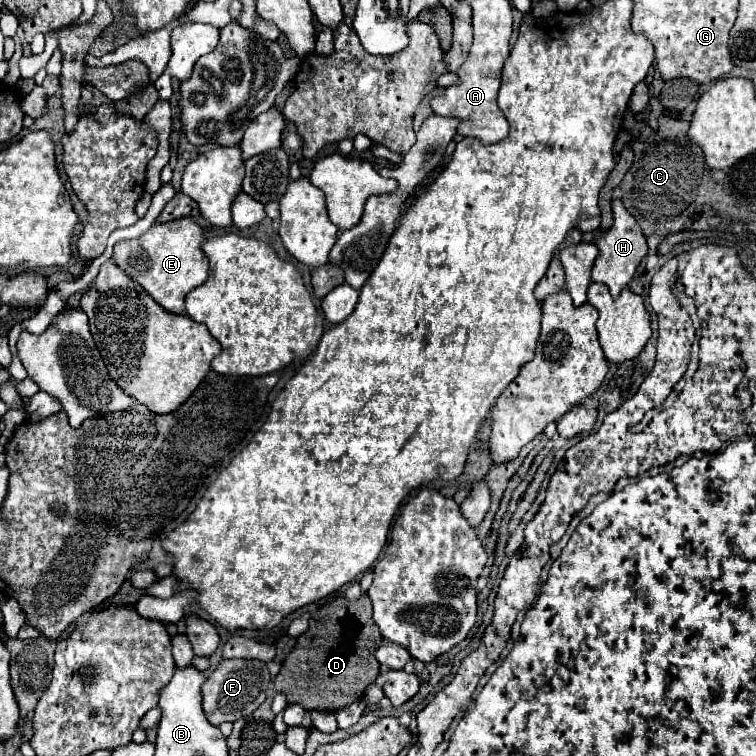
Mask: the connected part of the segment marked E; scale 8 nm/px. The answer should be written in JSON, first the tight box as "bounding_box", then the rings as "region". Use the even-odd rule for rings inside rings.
{"bounding_box":[112,219,208,313],"region":[[[192,219],[156,223],[138,239],[120,241],[114,247],[112,261],[170,313],[184,313],[184,297],[208,277],[208,259],[202,253],[202,229]]]}

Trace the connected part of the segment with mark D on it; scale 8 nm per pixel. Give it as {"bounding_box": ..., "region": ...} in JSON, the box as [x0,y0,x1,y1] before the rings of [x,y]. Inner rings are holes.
{"bounding_box":[274,595,382,711],"region":[[[362,595],[358,601],[346,601],[344,597],[336,597],[312,615],[308,631],[298,637],[294,649],[282,661],[280,673],[274,679],[274,691],[286,695],[288,703],[298,703],[306,711],[338,711],[350,703],[356,703],[362,699],[366,687],[372,685],[378,677],[380,663],[376,661],[374,653],[380,643],[382,635],[378,625],[372,621],[372,603],[368,601],[368,597]]]}

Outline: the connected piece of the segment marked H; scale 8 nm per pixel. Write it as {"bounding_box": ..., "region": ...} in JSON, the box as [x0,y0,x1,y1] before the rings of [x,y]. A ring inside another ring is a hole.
{"bounding_box":[592,199,648,299],"region":[[[614,199],[612,207],[614,207],[614,225],[610,227],[610,231],[606,235],[602,235],[596,241],[596,245],[600,249],[600,255],[598,255],[598,259],[594,263],[594,269],[592,269],[592,281],[594,283],[604,283],[610,289],[610,295],[616,299],[620,295],[620,291],[626,289],[628,283],[632,281],[640,261],[648,253],[648,245],[646,245],[646,237],[644,237],[640,225],[638,225],[638,221],[634,221],[634,217],[630,217],[630,213],[622,205],[622,201]]]}

